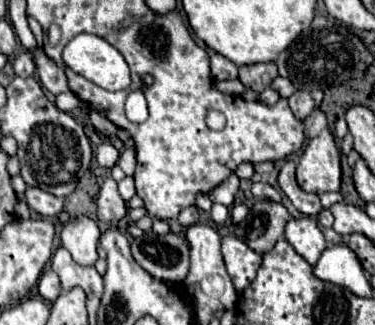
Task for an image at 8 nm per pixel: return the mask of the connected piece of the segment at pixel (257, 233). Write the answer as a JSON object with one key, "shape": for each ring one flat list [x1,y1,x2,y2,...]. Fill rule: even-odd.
{"shape":[[257,202,255,212,251,212,243,222,235,226,235,236,243,240,257,254,265,254,283,236,285,224,291,216,283,204,277,202]]}

